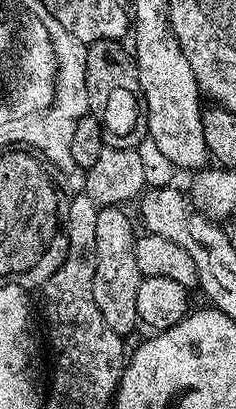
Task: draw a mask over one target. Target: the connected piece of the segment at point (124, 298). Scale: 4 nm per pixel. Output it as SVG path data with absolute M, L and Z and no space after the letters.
M122 207L99 208L96 215L96 275L92 283L96 306L100 307L100 315L104 315L104 323L121 335L139 328L136 297L144 278L136 263L136 232L126 211Z

